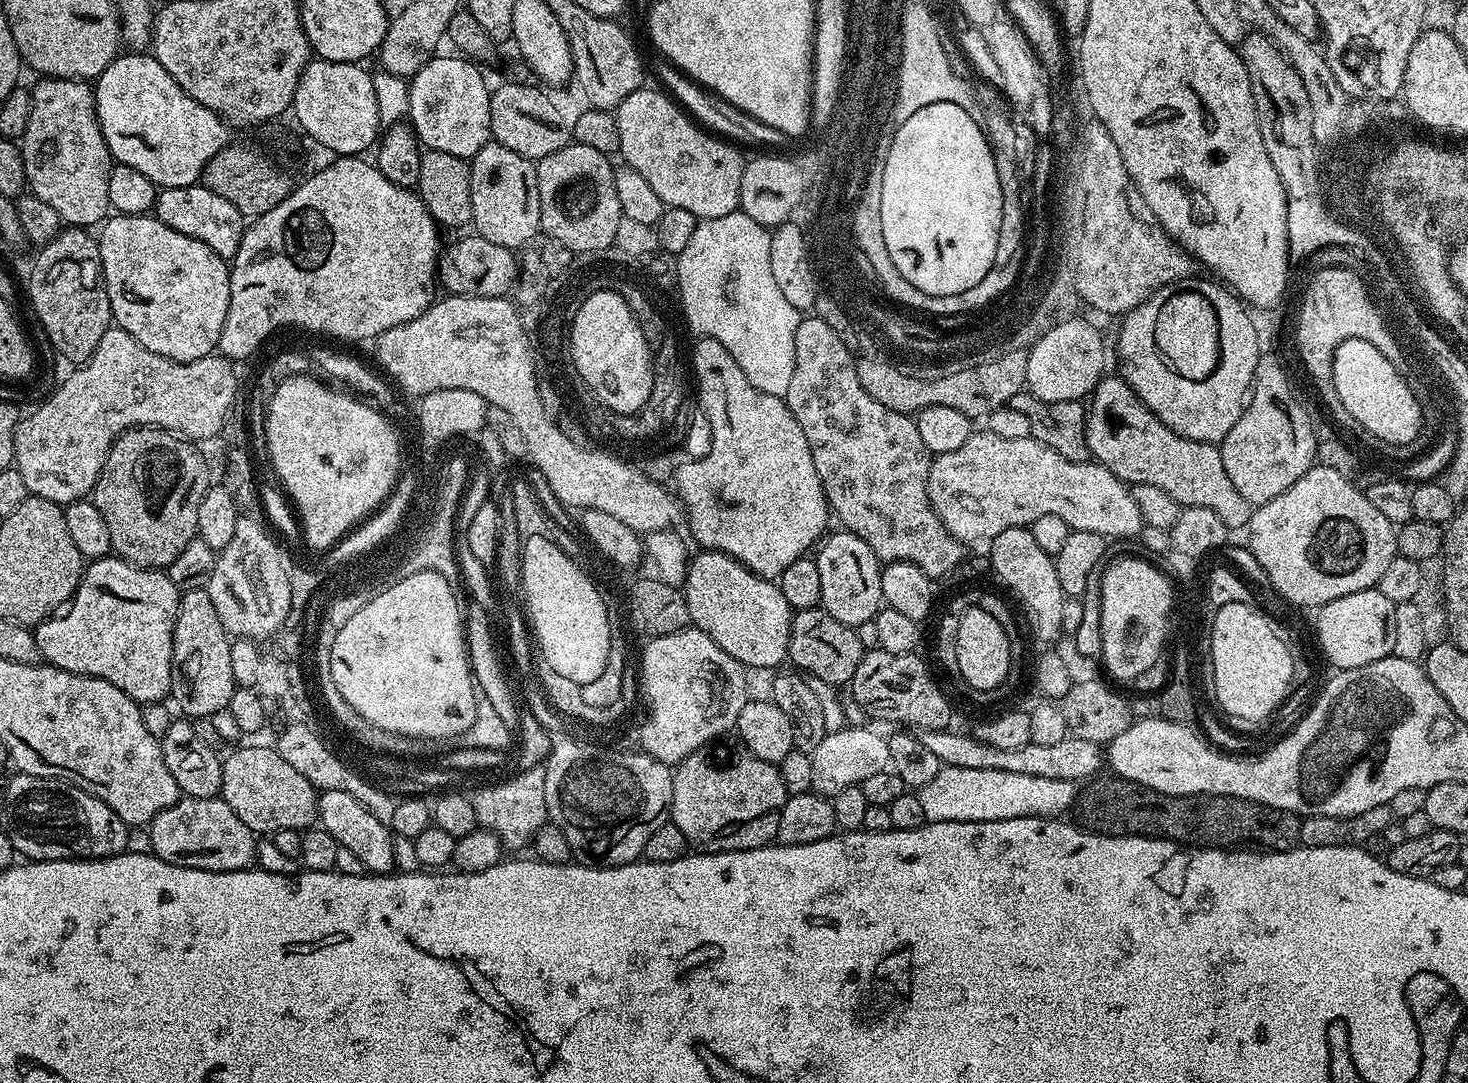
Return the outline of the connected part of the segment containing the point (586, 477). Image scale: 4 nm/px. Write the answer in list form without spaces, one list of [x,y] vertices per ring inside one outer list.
[[[448,294],[443,298],[418,314],[418,318],[375,337],[376,360],[385,368],[380,367],[387,379],[400,392],[409,392],[412,398],[434,390],[474,390],[478,398],[506,410],[514,418],[526,440],[531,467],[546,476],[550,488],[565,506],[572,510],[603,510],[641,534],[663,532],[663,524],[676,519],[676,505],[660,488],[652,487],[615,460],[577,451],[544,419],[533,388],[528,348],[525,348],[530,336],[515,303],[503,296],[478,298]]]

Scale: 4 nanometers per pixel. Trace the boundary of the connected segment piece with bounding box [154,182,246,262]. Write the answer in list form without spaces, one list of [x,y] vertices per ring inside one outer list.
[[[200,182],[190,186],[159,189],[154,215],[157,220],[170,226],[170,230],[178,230],[202,242],[202,246],[210,246],[210,250],[214,250],[214,254],[218,254],[226,262],[235,257],[246,227],[246,217],[241,212],[234,210],[234,206],[226,202],[226,198],[214,194],[214,190],[204,187]]]

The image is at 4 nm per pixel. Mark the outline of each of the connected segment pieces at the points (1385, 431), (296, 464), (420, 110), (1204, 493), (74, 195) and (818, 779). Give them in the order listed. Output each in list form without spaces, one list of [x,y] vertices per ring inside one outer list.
[[[1347,340],[1334,354],[1332,384],[1342,405],[1385,446],[1408,444],[1420,432],[1422,411],[1410,386],[1382,353],[1365,340]]]
[[[315,375],[287,377],[280,383],[274,396],[267,401],[267,420],[264,423],[264,428],[265,438],[268,439],[268,457],[272,459],[272,469],[276,471],[276,478],[280,481],[280,487],[283,488],[285,496],[288,497],[300,521],[303,543],[305,545],[308,543],[312,548],[320,548],[319,550],[328,550],[343,540],[357,525],[372,516],[392,494],[397,476],[399,476],[396,471],[397,446],[386,421],[382,420],[377,413],[368,411],[361,404],[356,404],[354,395],[349,391],[341,390],[320,378],[315,380],[313,376]]]
[[[437,54],[410,77],[408,85],[408,114],[416,139],[425,149],[442,150],[471,158],[482,150],[484,144],[492,140],[490,126],[490,84],[484,81],[473,61],[459,55]]]
[[[1119,374],[1105,375],[1092,393],[1090,403],[1084,429],[1088,451],[1095,463],[1106,466],[1110,474],[1129,486],[1158,486],[1158,490],[1170,494],[1174,502],[1185,508],[1206,506],[1206,510],[1214,510],[1230,530],[1239,530],[1248,521],[1253,505],[1248,504],[1246,498],[1238,494],[1234,482],[1230,482],[1217,445],[1182,438],[1170,430],[1132,393]]]
[[[40,78],[37,81],[37,84],[30,88],[30,122],[26,122],[20,144],[24,155],[27,191],[53,208],[65,225],[91,229],[91,224],[99,225],[109,215],[110,170],[114,163],[112,152],[106,146],[106,138],[100,133],[93,85],[83,80]]]
[[[845,726],[837,733],[830,733],[818,742],[816,749],[811,752],[814,766],[814,782],[812,791],[829,798],[838,795],[842,790],[860,785],[870,774],[889,771],[890,750],[888,741],[879,736],[872,728],[852,728]]]

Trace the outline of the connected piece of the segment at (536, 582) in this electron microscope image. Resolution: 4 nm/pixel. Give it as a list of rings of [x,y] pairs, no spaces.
[[[534,540],[522,559],[522,589],[524,600],[528,603],[526,616],[534,633],[534,644],[542,655],[542,660],[558,670],[566,679],[575,684],[589,684],[606,670],[607,656],[610,654],[610,622],[605,597],[600,596],[596,584],[579,568],[575,559],[567,557],[554,541]]]

